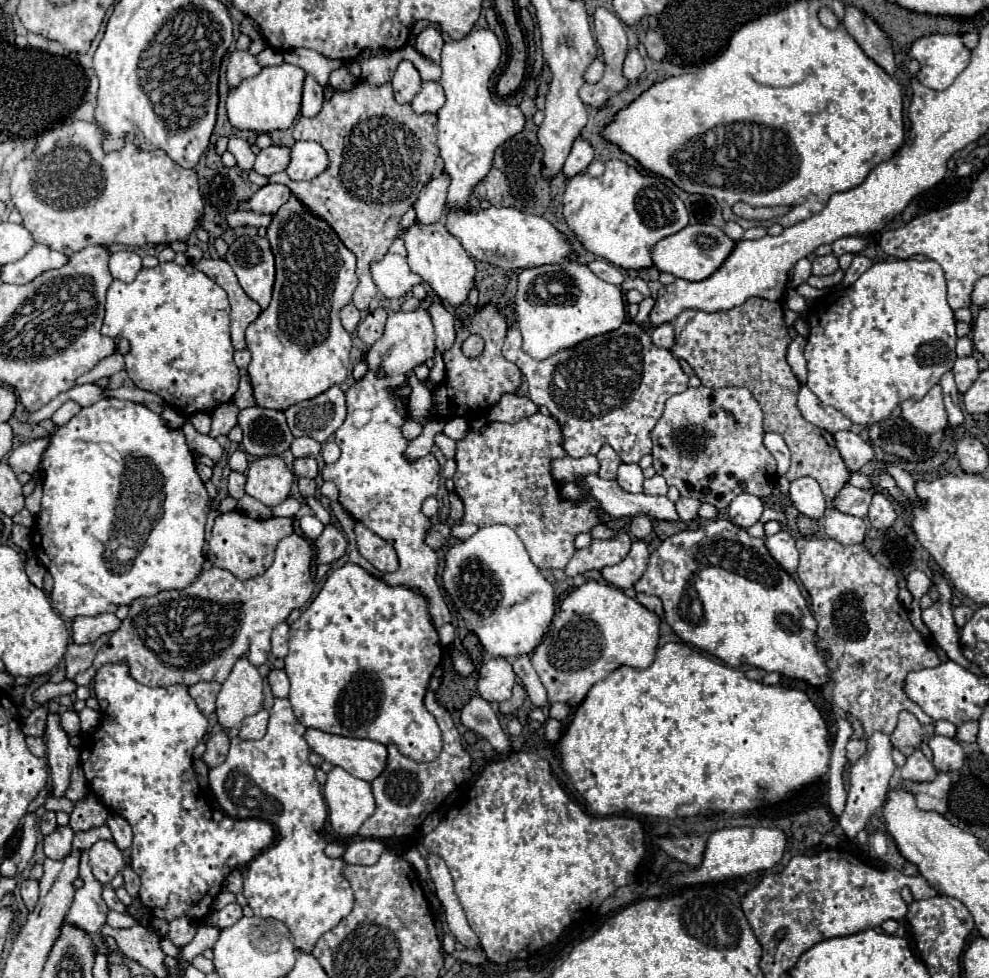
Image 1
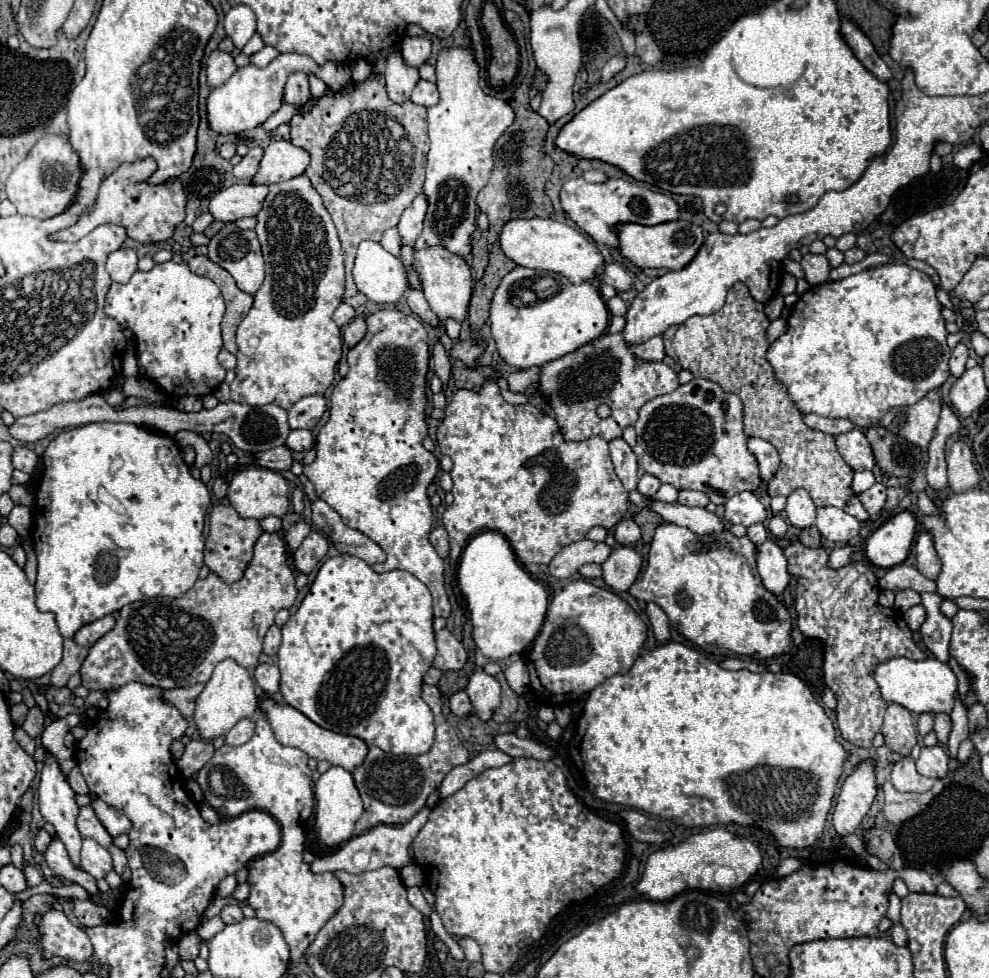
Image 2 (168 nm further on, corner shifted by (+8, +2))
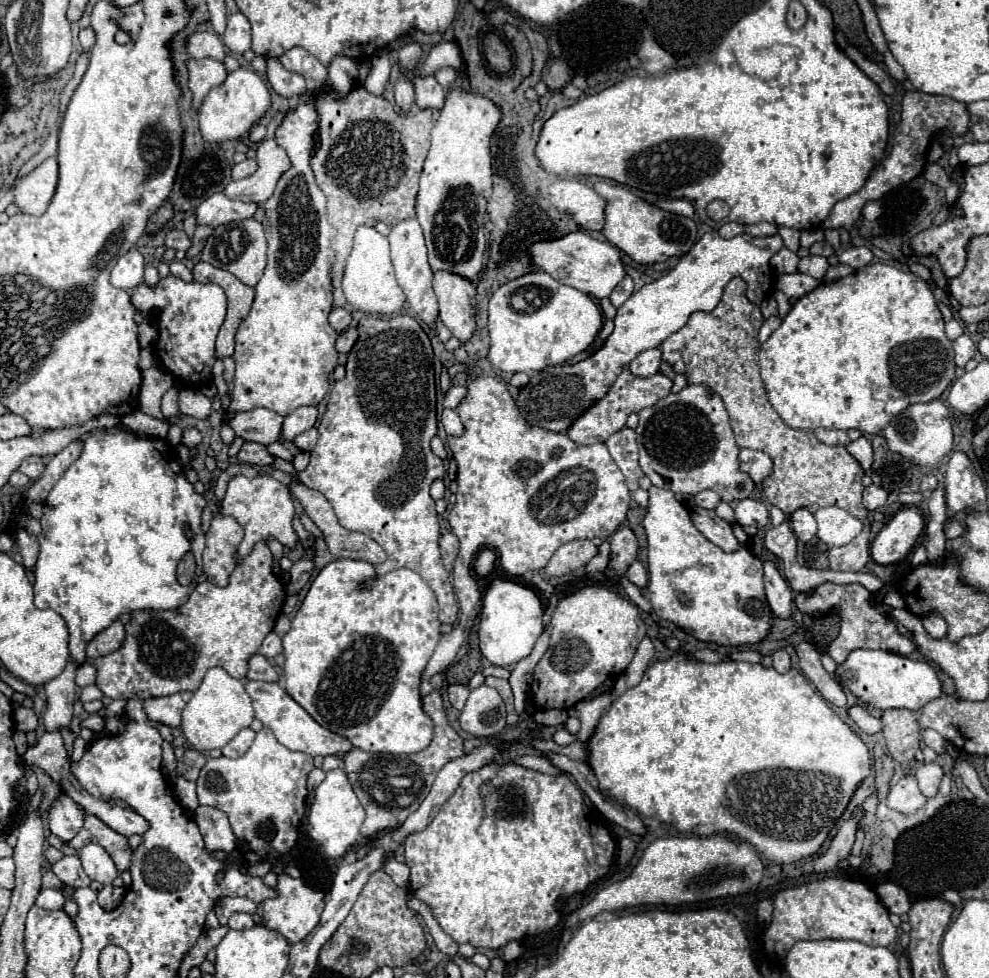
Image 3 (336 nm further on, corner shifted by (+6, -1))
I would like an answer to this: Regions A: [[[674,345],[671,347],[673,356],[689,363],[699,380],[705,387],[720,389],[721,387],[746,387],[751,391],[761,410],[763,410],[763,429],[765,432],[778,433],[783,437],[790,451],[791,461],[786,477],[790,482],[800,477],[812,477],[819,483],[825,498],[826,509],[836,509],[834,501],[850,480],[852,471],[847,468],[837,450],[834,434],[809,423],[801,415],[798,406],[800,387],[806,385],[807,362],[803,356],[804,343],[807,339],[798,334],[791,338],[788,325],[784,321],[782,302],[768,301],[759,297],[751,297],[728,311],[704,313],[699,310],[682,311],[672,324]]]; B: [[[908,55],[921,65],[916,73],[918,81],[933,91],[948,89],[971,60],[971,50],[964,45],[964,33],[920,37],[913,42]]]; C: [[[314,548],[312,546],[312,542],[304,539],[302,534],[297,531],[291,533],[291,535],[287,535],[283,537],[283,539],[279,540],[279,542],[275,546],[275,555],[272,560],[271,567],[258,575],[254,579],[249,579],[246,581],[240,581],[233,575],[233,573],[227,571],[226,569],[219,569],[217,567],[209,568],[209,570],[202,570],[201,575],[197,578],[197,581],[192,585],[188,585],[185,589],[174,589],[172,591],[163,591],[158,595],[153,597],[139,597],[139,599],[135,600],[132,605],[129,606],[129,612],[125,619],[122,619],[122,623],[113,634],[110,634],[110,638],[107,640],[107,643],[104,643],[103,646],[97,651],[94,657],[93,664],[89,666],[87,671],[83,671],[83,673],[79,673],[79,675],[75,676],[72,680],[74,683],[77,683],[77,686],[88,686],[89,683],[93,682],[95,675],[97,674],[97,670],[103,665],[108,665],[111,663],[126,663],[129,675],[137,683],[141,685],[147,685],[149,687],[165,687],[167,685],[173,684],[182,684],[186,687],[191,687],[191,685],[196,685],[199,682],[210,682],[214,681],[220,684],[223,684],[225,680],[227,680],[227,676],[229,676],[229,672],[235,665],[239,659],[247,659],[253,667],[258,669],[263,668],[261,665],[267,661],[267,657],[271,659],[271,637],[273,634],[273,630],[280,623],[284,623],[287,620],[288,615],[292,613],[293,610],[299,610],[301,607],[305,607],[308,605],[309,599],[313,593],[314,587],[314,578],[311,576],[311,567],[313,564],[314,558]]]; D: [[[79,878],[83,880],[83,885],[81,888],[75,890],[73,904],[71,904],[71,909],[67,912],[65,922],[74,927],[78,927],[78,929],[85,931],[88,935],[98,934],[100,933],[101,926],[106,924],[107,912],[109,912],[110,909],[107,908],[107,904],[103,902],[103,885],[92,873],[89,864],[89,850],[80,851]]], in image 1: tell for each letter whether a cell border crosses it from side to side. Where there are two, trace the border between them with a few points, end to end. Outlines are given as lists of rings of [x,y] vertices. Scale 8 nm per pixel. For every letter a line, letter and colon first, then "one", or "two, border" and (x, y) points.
A: two, border (791, 338), (786, 347), (784, 360), (801, 386)
B: one
C: one
D: one

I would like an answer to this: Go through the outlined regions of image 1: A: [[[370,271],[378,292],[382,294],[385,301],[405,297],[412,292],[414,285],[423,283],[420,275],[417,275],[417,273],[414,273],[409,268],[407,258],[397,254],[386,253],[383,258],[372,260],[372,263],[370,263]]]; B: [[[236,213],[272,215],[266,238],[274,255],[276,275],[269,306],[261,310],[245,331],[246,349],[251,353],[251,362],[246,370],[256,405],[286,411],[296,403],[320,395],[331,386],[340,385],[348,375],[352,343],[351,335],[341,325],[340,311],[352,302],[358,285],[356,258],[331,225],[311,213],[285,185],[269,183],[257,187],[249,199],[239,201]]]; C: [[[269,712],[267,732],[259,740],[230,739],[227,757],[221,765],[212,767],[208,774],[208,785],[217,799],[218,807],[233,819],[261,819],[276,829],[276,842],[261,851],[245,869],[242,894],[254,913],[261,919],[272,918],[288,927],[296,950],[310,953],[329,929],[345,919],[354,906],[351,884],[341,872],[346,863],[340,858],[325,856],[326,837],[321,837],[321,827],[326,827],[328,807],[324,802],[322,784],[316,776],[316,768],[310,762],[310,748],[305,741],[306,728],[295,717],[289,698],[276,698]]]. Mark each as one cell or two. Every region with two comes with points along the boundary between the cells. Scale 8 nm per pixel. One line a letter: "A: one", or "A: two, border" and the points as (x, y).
A: one
B: two, border (292, 193), (283, 204), (272, 215)
C: one

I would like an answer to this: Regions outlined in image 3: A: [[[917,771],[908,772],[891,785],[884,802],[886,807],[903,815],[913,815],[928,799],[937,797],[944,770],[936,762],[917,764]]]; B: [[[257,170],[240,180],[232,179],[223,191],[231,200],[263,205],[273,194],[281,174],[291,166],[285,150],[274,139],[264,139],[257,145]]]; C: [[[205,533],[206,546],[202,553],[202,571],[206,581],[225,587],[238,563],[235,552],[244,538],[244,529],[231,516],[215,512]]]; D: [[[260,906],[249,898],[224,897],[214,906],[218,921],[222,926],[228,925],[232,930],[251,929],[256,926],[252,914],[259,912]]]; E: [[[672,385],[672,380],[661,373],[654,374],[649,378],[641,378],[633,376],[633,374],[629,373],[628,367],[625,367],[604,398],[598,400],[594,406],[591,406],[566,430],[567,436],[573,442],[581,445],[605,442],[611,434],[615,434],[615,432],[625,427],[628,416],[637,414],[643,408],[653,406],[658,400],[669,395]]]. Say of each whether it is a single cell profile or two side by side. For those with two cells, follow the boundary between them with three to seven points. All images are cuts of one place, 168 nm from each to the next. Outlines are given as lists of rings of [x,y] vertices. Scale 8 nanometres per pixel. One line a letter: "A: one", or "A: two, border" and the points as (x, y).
A: two, border (913, 772), (918, 789), (928, 798)
B: one
C: one
D: two, border (251, 915), (238, 911), (229, 918), (228, 924)
E: one

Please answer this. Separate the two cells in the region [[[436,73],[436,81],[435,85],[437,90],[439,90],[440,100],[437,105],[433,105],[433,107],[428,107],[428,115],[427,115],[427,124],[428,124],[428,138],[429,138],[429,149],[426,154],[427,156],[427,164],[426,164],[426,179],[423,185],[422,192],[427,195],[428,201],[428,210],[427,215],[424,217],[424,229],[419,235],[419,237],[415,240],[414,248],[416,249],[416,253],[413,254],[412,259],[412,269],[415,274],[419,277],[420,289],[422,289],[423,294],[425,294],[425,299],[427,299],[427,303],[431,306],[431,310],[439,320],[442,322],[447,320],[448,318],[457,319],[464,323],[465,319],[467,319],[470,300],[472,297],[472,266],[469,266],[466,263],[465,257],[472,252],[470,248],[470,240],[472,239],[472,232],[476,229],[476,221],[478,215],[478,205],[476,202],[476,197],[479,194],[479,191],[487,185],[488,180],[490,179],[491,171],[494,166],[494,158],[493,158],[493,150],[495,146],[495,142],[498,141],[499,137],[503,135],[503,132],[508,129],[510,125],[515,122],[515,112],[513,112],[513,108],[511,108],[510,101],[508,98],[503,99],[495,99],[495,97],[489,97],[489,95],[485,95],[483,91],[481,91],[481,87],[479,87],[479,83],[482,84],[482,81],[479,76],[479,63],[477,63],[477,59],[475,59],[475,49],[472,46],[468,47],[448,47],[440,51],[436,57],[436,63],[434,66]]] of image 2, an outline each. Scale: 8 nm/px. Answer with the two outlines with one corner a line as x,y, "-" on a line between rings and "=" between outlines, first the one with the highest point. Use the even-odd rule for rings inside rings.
472,46
441,50
434,69
440,100
437,105
428,107
427,115
430,143
422,192
427,195
428,210
424,229
415,240
414,248
443,245
451,253
465,258
472,252
471,233
476,229
475,219
479,212
476,197
490,179
495,142
515,122
515,112
508,98
495,99
481,91
480,68
=
443,245
416,250
413,254
412,269
419,277
420,289
425,294
431,310
442,322
448,318
464,323
467,319
472,297
472,266
466,259
456,253
451,253

